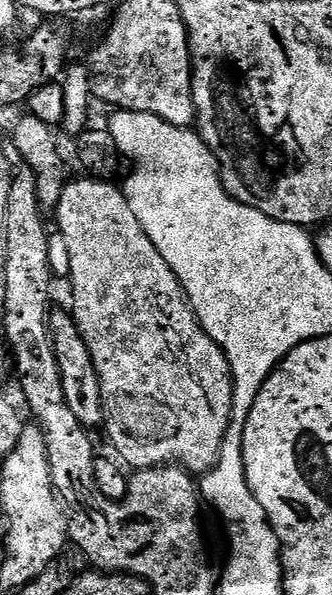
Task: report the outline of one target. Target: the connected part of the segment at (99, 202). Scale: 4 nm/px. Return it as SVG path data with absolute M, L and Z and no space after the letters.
M70 179L66 183L63 194L57 203L55 219L57 219L56 231L63 238L63 242L67 242L67 254L71 258L67 280L68 283L73 283L73 308L71 307L73 323L76 324L79 334L91 354L91 362L94 363L99 378L103 414L105 415L103 432L109 435L114 450L130 464L130 469L180 466L190 474L204 474L215 466L215 462L219 458L219 450L223 446L223 438L229 429L229 420L233 416L231 366L221 347L205 333L203 326L197 320L197 316L193 313L193 307L189 304L189 299L185 297L185 291L179 278L175 278L171 266L167 266L167 262L163 262L163 254L159 254L159 250L155 250L155 246L151 242L151 238L147 238L143 226L139 226L139 218L135 218L134 212L131 211L124 191L118 185L116 188L109 180L84 179Z

